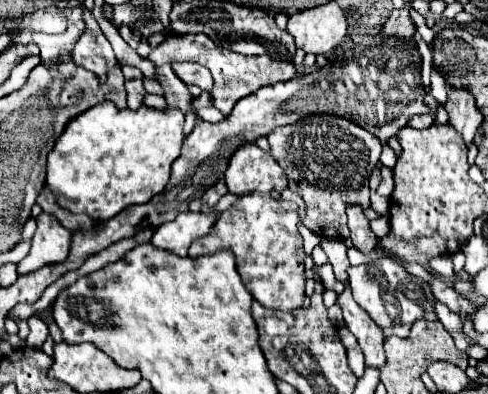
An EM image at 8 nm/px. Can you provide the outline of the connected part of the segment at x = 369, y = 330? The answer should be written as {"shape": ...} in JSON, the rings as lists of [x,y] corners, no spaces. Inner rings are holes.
{"shape":[[[345,284],[345,292],[337,298],[337,302],[343,308],[345,326],[355,334],[363,354],[365,354],[365,366],[381,368],[385,364],[385,352],[383,352],[383,330],[369,318],[369,314],[359,308],[359,304],[351,296],[351,288]]]}

